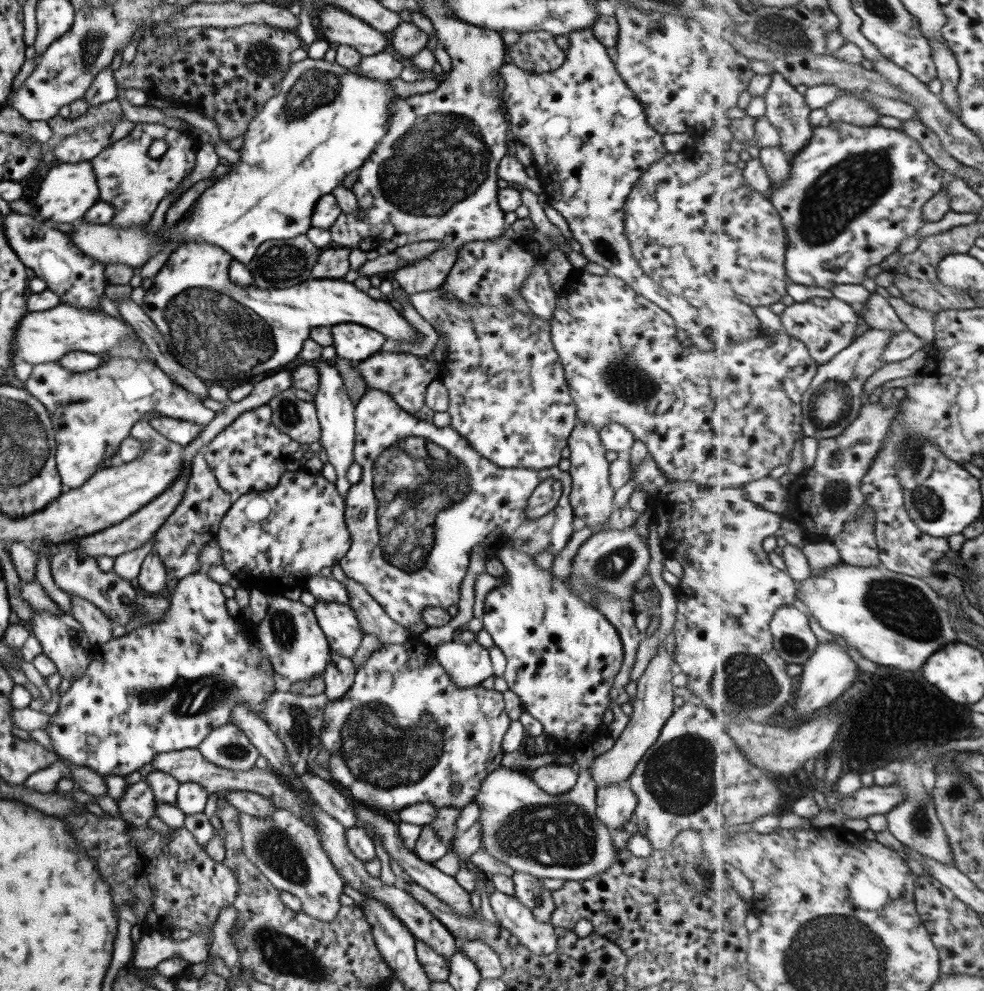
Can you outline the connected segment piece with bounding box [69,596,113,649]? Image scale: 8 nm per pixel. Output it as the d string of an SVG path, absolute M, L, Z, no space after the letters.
M76 596L70 598L71 615L84 627L84 632L93 648L99 648L112 639L112 622L108 622L105 614L96 605Z

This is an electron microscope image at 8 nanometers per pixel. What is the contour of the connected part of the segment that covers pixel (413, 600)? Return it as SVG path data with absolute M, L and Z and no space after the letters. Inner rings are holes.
M368 388L366 394L361 396L361 399L355 402L355 443L354 443L354 459L358 465L362 467L362 479L360 483L352 485L348 490L345 500L345 520L352 538L352 544L348 552L339 560L338 564L345 572L347 578L351 578L366 588L370 596L382 606L382 609L404 628L412 628L415 624L423 621L422 610L428 607L439 607L443 610L450 610L453 605L459 606L460 602L460 585L462 579L468 570L470 562L470 554L472 548L478 545L484 545L484 541L488 539L488 535L492 535L494 531L500 533L498 536L497 547L508 545L508 541L512 539L514 547L520 552L535 555L539 552L551 552L556 556L574 534L573 517L575 513L570 505L570 492L572 492L572 478L569 472L562 472L559 466L552 468L544 468L544 470L528 470L528 468L499 468L492 461L480 456L475 448L459 433L451 427L451 425L438 427L434 423L422 421L416 418L413 414L406 412L401 406L396 404L396 401L387 393L375 388ZM546 479L557 480L562 486L562 495L556 508L552 508L548 515L538 518L538 520L528 520L526 518L526 506L530 496L534 490Z

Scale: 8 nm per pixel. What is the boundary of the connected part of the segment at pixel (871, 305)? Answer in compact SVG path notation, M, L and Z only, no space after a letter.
M878 293L873 296L866 305L864 305L864 318L871 327L880 330L893 330L896 335L910 330L908 324L898 316L896 308Z

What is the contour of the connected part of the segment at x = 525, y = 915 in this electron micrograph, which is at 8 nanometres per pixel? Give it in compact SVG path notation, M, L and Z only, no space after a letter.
M491 891L489 904L499 924L512 933L514 941L522 944L529 952L536 955L552 955L558 952L558 938L554 934L554 926L551 923L538 922L526 904L522 904L515 896L508 896L500 891Z

